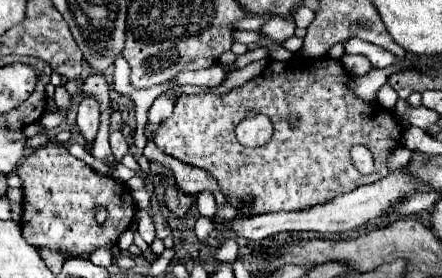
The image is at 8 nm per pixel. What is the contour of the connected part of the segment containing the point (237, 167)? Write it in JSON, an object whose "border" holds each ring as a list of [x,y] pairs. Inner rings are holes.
{"border":[[[293,56],[293,58],[287,60],[287,62],[271,60],[259,76],[255,76],[253,80],[245,82],[245,84],[239,86],[239,88],[229,90],[225,96],[223,96],[223,94],[213,94],[213,92],[201,92],[201,94],[195,94],[195,96],[181,96],[181,98],[177,100],[177,104],[175,104],[175,112],[173,112],[165,122],[161,122],[161,126],[157,128],[157,134],[155,134],[155,142],[157,142],[157,146],[159,146],[165,154],[175,156],[177,160],[181,160],[181,162],[185,162],[185,164],[189,164],[189,166],[207,170],[207,172],[217,180],[219,190],[225,194],[227,202],[229,202],[231,206],[235,206],[239,212],[243,212],[245,216],[247,216],[247,214],[249,214],[249,216],[257,216],[257,214],[279,212],[279,210],[289,210],[289,212],[291,212],[291,210],[313,208],[313,206],[317,206],[317,204],[325,204],[325,202],[333,200],[335,196],[341,196],[341,194],[345,194],[345,192],[351,192],[351,190],[355,190],[357,186],[373,184],[373,182],[385,178],[385,176],[387,176],[387,158],[391,156],[391,152],[393,152],[395,148],[401,146],[401,138],[403,138],[403,128],[401,128],[399,120],[397,120],[387,108],[383,108],[379,102],[363,102],[359,96],[355,96],[355,92],[347,86],[351,74],[343,68],[341,60],[333,60],[333,58],[329,58],[329,56],[327,56],[327,58],[311,58],[311,60],[317,60],[317,62],[299,62],[299,60],[307,60],[307,58]],[[271,76],[285,76],[283,80],[279,80],[277,90],[271,90]],[[247,110],[253,110],[253,112],[259,112],[259,114],[265,114],[265,116],[271,118],[274,132],[272,139],[267,146],[261,146],[261,148],[245,148],[245,146],[241,146],[241,144],[235,140],[235,126],[245,118],[245,112],[247,112]],[[357,144],[369,148],[371,154],[373,154],[373,162],[375,162],[375,166],[373,166],[373,172],[367,174],[367,176],[363,176],[363,174],[353,166],[353,162],[351,162],[351,154],[349,154],[349,152],[351,152],[351,148],[357,146]]]}

